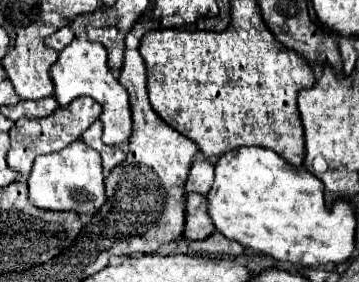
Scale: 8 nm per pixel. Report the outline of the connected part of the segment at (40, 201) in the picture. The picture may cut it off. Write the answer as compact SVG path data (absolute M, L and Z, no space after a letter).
M75 140L67 148L51 154L37 156L33 170L29 174L29 200L37 208L55 210L55 212L75 212L95 216L105 204L105 178L101 156L97 150L91 150L83 140Z

